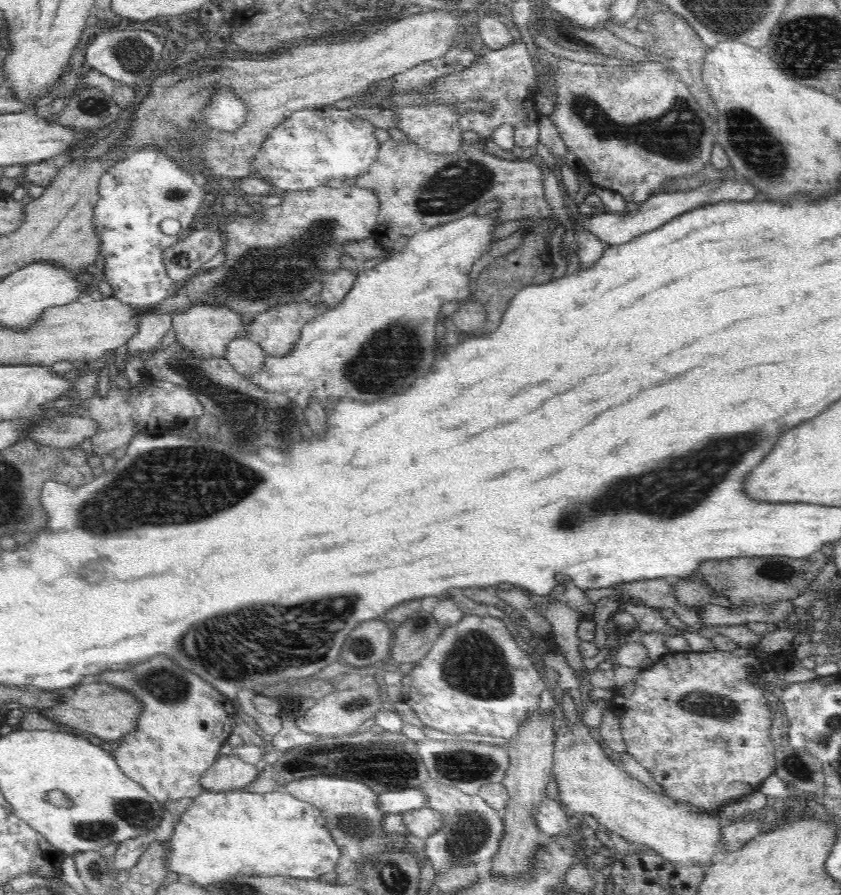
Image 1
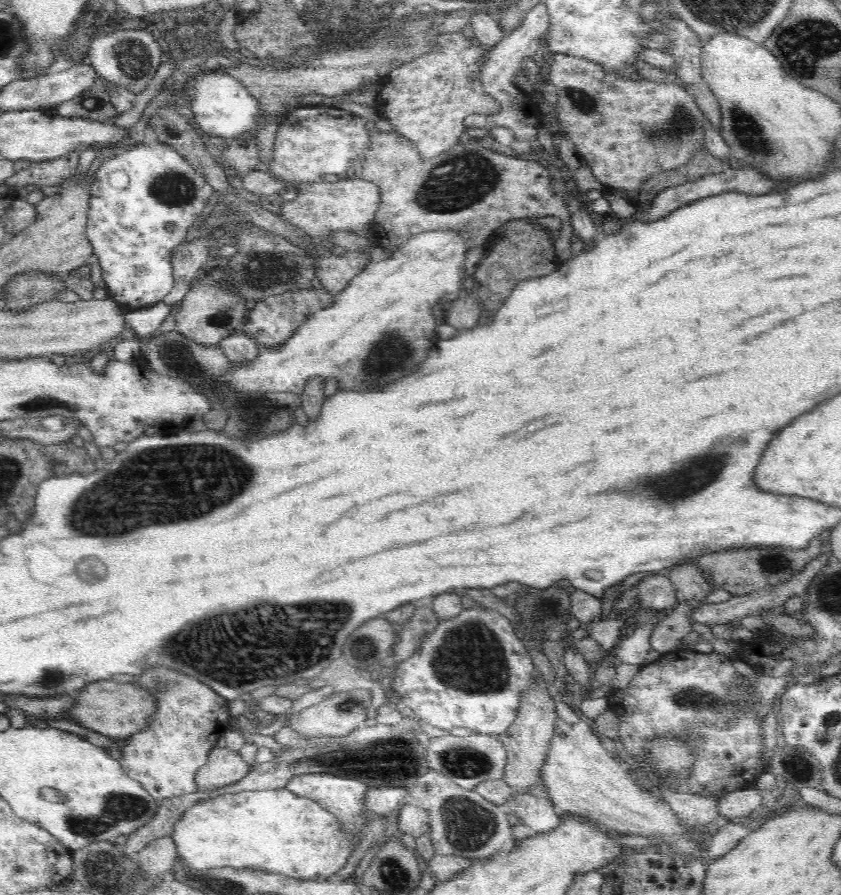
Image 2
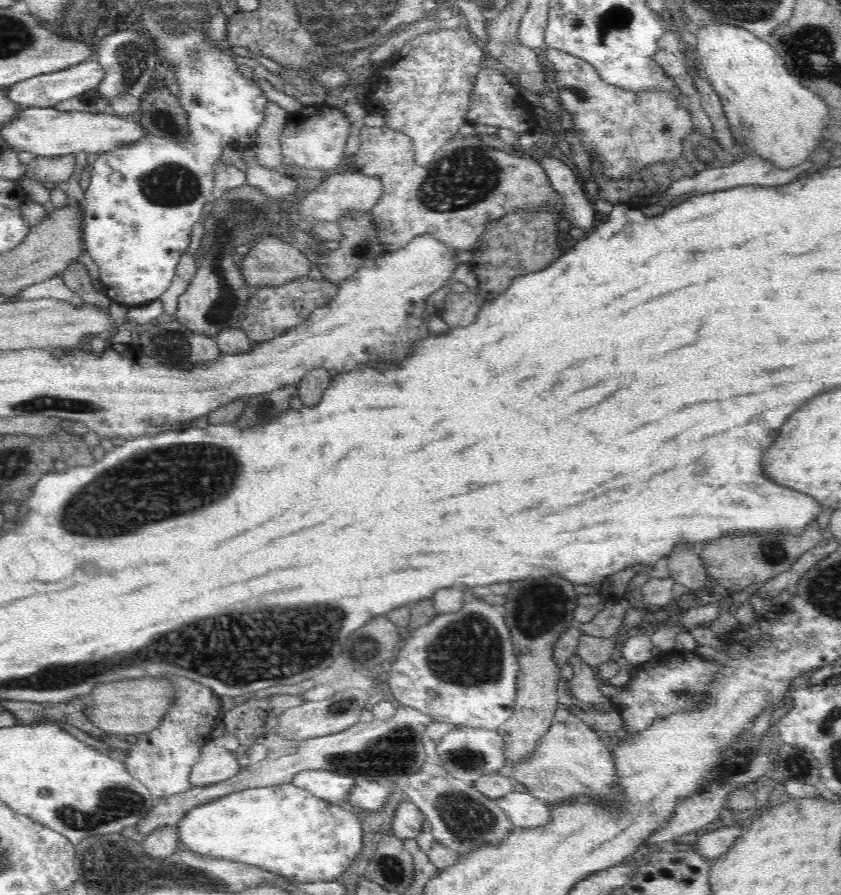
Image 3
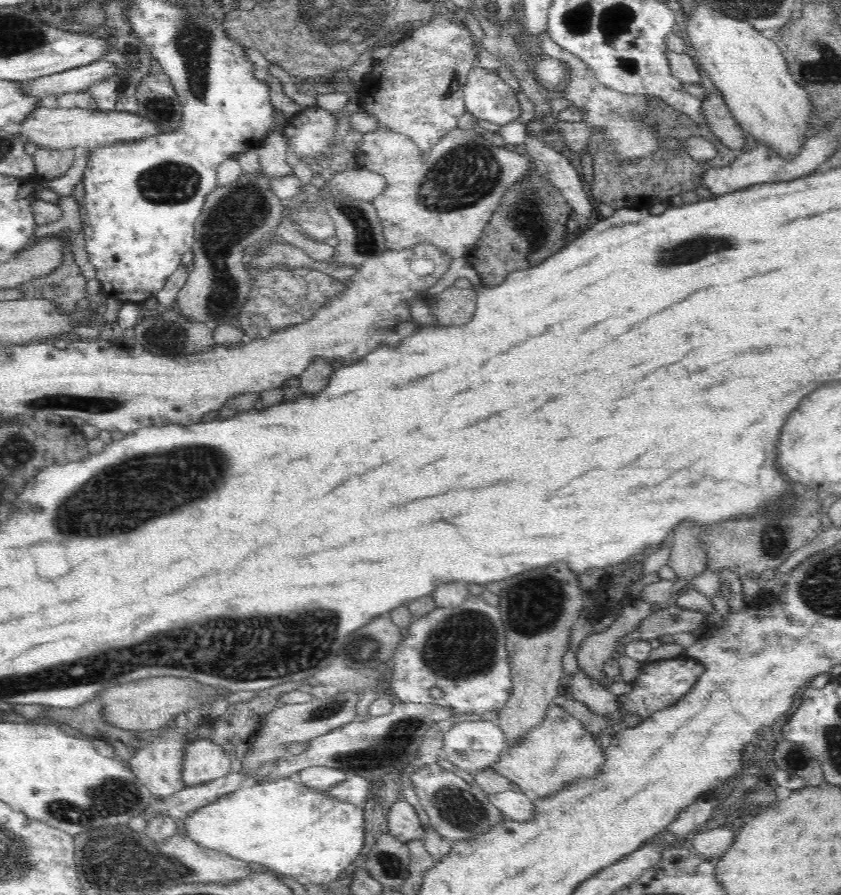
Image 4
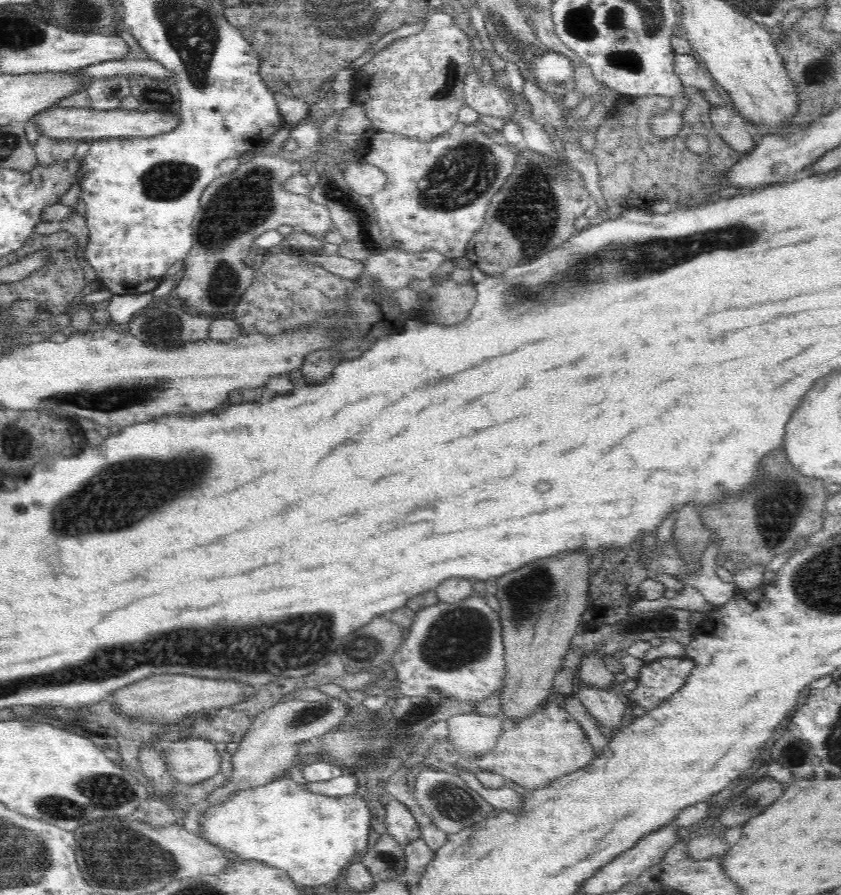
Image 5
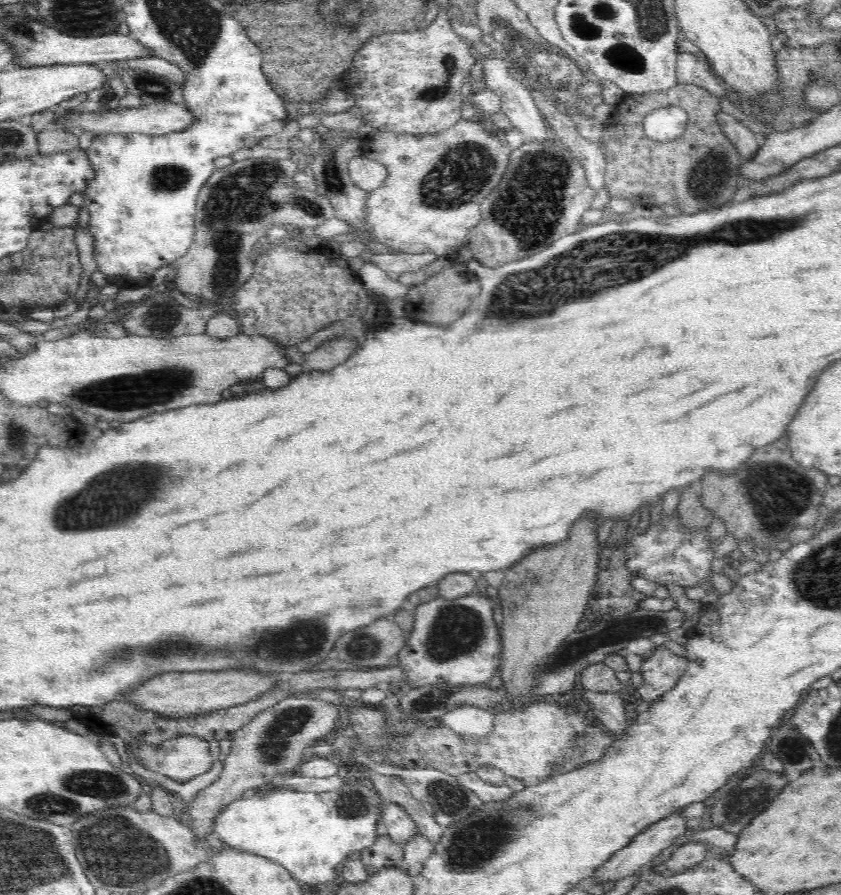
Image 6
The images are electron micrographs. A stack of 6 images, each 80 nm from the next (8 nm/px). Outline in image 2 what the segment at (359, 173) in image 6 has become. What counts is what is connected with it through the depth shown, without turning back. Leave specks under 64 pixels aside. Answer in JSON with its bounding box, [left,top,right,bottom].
[279,176,380,250]

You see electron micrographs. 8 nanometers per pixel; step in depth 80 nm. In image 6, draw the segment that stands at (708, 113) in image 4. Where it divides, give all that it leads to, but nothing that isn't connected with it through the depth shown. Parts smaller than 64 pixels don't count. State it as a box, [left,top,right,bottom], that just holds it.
[715,111,760,160]

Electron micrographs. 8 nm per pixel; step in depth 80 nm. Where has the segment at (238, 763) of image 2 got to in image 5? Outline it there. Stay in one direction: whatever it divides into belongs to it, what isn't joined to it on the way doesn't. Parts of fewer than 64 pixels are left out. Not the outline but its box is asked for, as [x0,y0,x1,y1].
[164,736,221,787]

